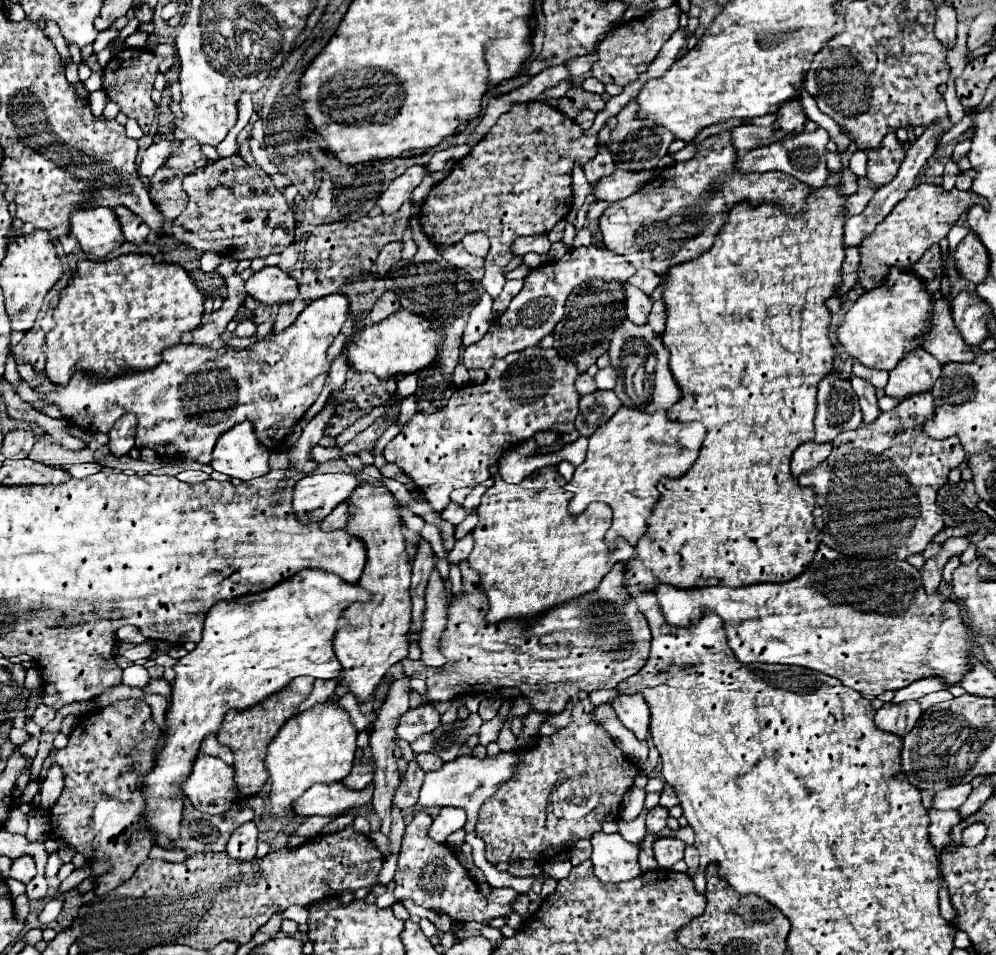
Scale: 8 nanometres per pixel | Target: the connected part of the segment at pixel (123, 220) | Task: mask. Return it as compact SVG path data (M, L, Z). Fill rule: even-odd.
M117 207L115 211L117 211L117 215L119 215L119 223L121 223L121 227L123 227L125 239L127 239L129 243L135 243L135 245L145 243L147 237L149 237L149 233L151 233L151 229L149 229L135 213L131 213L127 207Z

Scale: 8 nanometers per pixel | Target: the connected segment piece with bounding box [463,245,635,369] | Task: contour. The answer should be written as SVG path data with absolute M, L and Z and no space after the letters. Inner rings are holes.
M595 245L579 247L572 250L571 255L558 261L549 261L538 268L530 268L525 275L525 285L521 293L509 303L507 311L497 317L495 327L489 327L485 337L473 345L469 345L463 353L463 365L467 369L489 369L495 359L505 357L509 353L523 351L527 347L539 345L539 341L549 335L555 325L563 319L565 313L565 301L569 293L589 279L607 279L607 281L621 281L625 283L635 269L621 259L621 255L615 255L607 249L599 249Z

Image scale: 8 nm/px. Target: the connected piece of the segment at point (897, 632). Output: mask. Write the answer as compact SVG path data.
M823 543L815 553L813 565L791 583L759 583L737 589L705 587L693 591L679 591L661 584L655 595L672 626L689 627L689 623L699 621L703 611L715 611L725 621L729 645L741 663L761 661L809 667L839 679L863 695L899 691L923 677L941 677L949 687L957 685L971 671L971 657L979 655L979 645L961 607L955 601L941 601L939 593L927 595L919 571L907 561L847 559Z

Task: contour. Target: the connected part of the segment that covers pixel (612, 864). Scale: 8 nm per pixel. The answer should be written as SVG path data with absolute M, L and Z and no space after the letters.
M595 833L591 837L593 845L593 867L595 875L603 883L621 883L639 877L643 871L639 867L639 849L627 843L619 833L605 835Z

